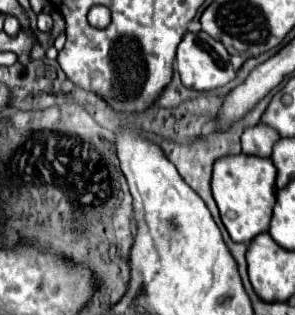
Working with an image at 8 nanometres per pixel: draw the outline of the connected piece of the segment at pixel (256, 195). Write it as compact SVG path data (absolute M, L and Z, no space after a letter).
M236 154L222 156L214 164L212 194L220 208L222 222L234 242L248 244L254 236L268 230L274 200L276 200L276 168L270 158Z

